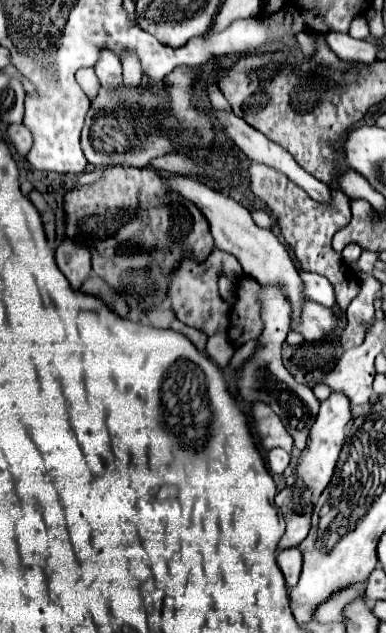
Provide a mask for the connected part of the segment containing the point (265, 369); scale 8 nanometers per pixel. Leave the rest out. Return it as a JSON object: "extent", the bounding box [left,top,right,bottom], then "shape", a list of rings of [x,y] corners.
{"extent":[237,287,319,451],"shape":[[[263,287],[261,305],[263,305],[265,329],[259,337],[259,345],[257,345],[255,355],[243,365],[243,373],[241,373],[237,389],[239,389],[241,399],[247,403],[263,401],[263,403],[271,405],[271,409],[281,417],[285,429],[291,433],[295,447],[299,451],[303,451],[307,447],[309,429],[317,419],[319,399],[315,397],[315,393],[307,385],[299,385],[281,363],[281,345],[283,345],[283,341],[289,333],[289,327],[291,327],[289,303],[285,303],[285,299],[281,299],[281,293],[275,287]]]}

